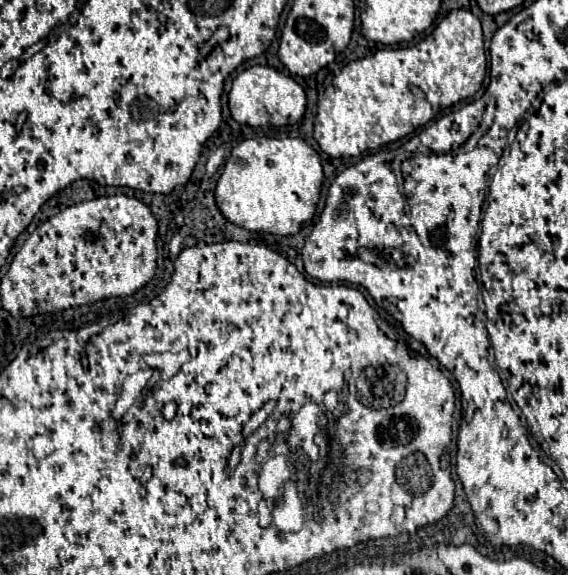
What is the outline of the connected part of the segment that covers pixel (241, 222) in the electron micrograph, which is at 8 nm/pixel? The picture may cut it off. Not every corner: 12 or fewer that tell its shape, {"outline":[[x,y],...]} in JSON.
{"outline":[[255,137],[215,187],[239,227],[293,235],[323,169],[301,137]]}

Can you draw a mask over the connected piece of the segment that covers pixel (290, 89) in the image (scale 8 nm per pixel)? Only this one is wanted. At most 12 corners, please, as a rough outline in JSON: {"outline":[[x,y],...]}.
{"outline":[[267,65],[247,67],[229,91],[231,117],[267,125],[305,113],[303,87]]}

